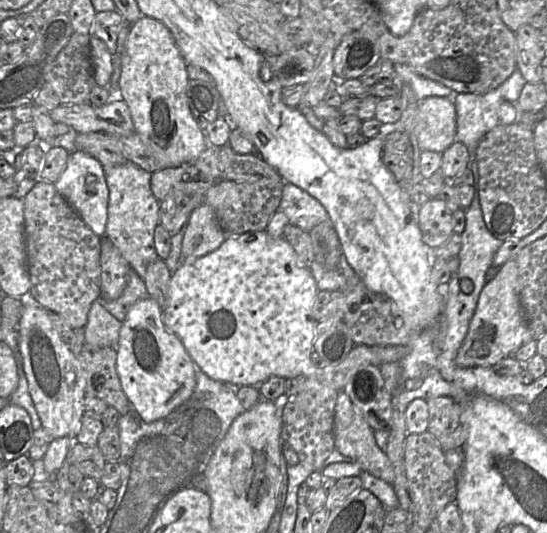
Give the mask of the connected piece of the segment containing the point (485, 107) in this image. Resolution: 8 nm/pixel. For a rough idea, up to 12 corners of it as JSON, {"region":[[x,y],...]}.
{"region":[[519,69],[485,94],[460,93],[456,141],[471,157],[501,124],[498,109],[517,106],[527,81]]}

